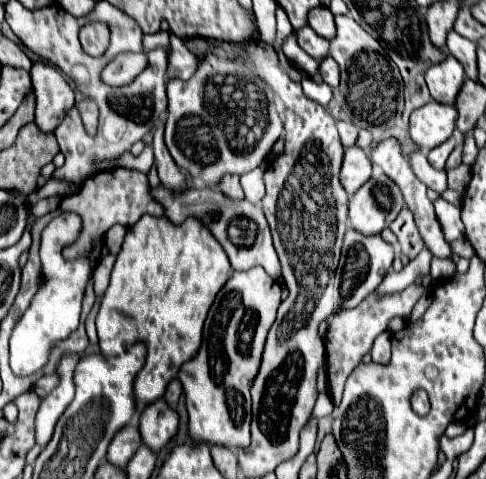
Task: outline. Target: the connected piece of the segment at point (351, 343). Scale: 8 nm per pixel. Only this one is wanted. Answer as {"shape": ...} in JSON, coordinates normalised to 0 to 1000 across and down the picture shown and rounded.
{"shape":[[[842,595],[825,612],[805,612],[805,616],[788,616],[788,620],[759,616],[730,645],[710,645],[698,658],[685,658],[677,666],[677,691],[673,691],[673,708],[669,708],[669,729],[673,729],[669,745],[673,745],[673,775],[677,775],[677,820],[689,841],[698,841],[714,787],[722,783],[730,762],[743,758],[743,745],[755,733],[763,733],[772,704],[796,687],[800,666],[809,666],[817,658],[846,662],[850,637],[858,633],[858,624],[866,616],[870,616],[870,599],[862,603],[858,595]]]}

